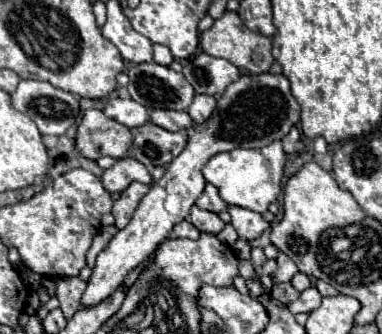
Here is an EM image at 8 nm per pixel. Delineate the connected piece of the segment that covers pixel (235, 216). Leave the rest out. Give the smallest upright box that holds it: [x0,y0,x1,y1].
[228,206,270,240]

